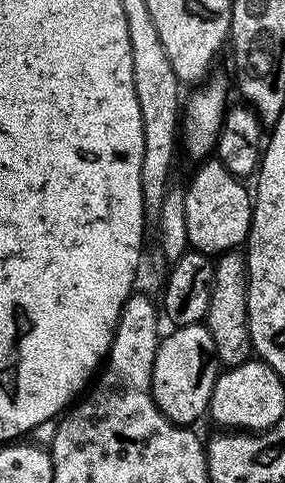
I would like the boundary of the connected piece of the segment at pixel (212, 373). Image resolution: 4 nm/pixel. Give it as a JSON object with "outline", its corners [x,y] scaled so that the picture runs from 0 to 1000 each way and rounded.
{"outline":[[[688,671],[677,675],[621,675],[596,685],[604,692],[575,689],[558,702],[558,718],[544,731],[544,743],[537,745],[537,778],[530,781],[530,818],[537,828],[551,836],[551,845],[582,861],[600,874],[614,876],[618,882],[649,882],[660,886],[681,884],[684,872],[698,863],[723,859],[740,847],[740,822],[747,820],[747,803],[754,791],[768,785],[775,772],[775,752],[761,737],[761,712],[747,712],[747,696],[733,696],[733,679],[723,671]]]}

